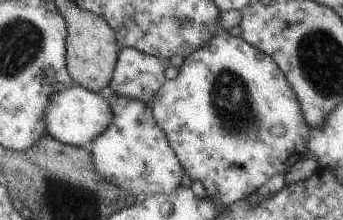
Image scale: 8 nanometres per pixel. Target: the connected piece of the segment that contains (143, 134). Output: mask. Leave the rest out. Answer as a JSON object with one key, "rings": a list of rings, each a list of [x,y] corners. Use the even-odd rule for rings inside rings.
{"rings":[[[124,96],[112,97],[110,103],[112,123],[92,143],[83,146],[91,153],[94,169],[106,181],[134,194],[138,199],[158,192],[173,192],[181,185],[185,171],[163,129],[156,123],[150,105]]]}

